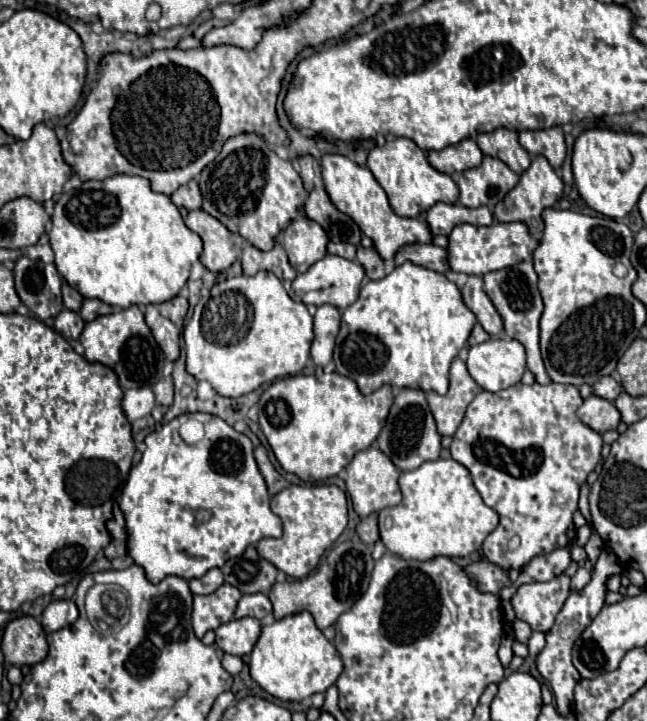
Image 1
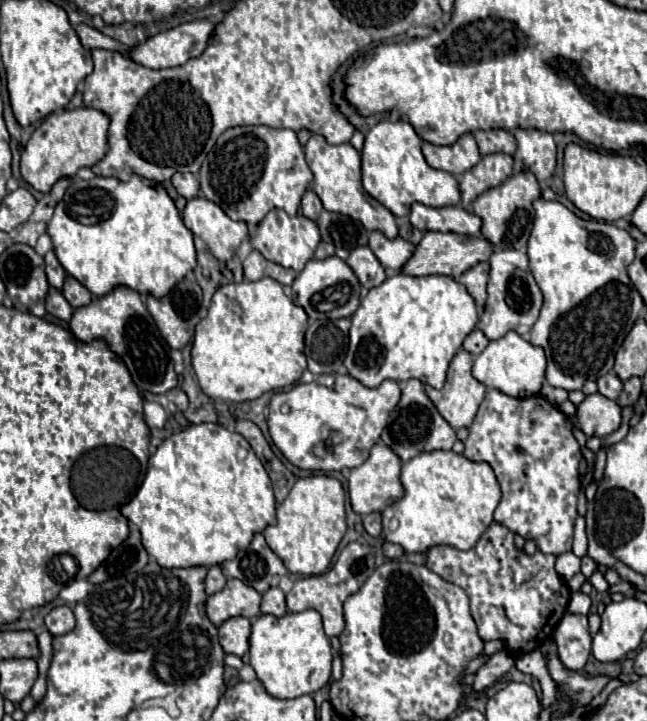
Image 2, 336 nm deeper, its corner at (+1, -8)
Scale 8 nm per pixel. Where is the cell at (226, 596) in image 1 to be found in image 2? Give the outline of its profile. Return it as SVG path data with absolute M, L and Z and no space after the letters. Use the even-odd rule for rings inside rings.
M230 578L224 590L208 598L206 614L216 626L232 616L260 616L260 598L262 596L252 586L244 584L242 580Z

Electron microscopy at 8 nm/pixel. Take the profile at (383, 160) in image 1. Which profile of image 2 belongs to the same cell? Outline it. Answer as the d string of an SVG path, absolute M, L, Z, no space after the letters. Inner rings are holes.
M378 122L364 140L362 150L362 184L364 190L386 206L394 216L406 216L414 202L428 206L456 206L460 204L460 188L450 172L428 166L420 150L422 138L416 134L410 122Z

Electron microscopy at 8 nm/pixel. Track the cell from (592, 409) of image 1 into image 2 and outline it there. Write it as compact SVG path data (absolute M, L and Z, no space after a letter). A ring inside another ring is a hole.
M596 392L596 394L586 396L584 402L578 404L576 418L578 418L580 428L586 432L586 436L604 438L620 426L622 422L620 410L622 408L618 406L618 402Z

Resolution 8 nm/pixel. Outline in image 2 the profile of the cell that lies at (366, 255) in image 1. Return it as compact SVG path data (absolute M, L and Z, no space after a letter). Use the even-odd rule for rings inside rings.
M356 246L350 252L346 262L354 270L354 274L358 276L358 280L364 288L380 286L386 280L384 266L380 264L380 260L374 256L374 252L368 246Z

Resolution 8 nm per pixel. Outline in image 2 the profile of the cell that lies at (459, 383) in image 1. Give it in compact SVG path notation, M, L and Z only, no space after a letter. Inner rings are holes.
M458 350L448 368L448 378L444 388L436 390L426 386L428 398L434 402L442 418L454 428L470 426L480 402L484 400L486 386L472 376L472 354L466 350Z

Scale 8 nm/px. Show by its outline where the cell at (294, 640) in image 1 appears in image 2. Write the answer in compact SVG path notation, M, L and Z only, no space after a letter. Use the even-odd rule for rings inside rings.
M316 610L288 612L280 618L262 614L252 622L250 664L268 694L276 698L298 698L320 690L330 680L332 648L324 634L322 616Z

